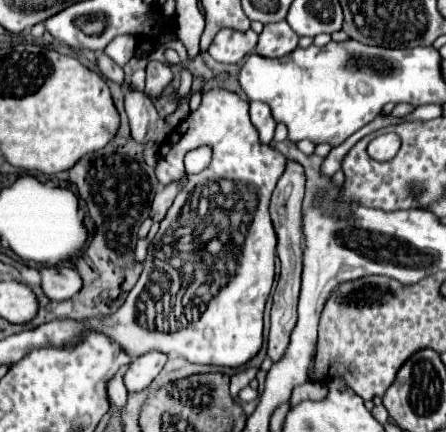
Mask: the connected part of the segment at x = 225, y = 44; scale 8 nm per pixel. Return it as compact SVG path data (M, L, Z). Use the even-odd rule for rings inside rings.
M223 28L214 37L208 52L217 62L235 64L255 49L257 42L258 34L252 29L246 33L236 33Z

